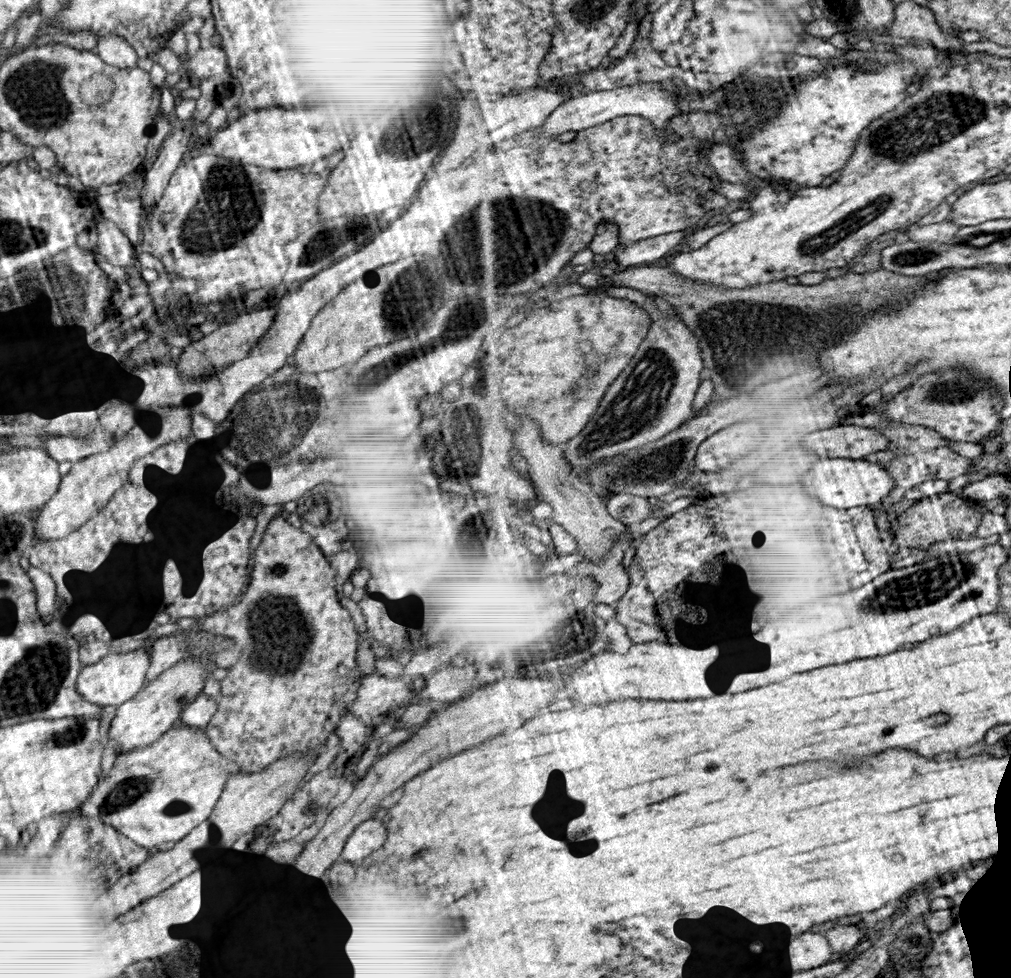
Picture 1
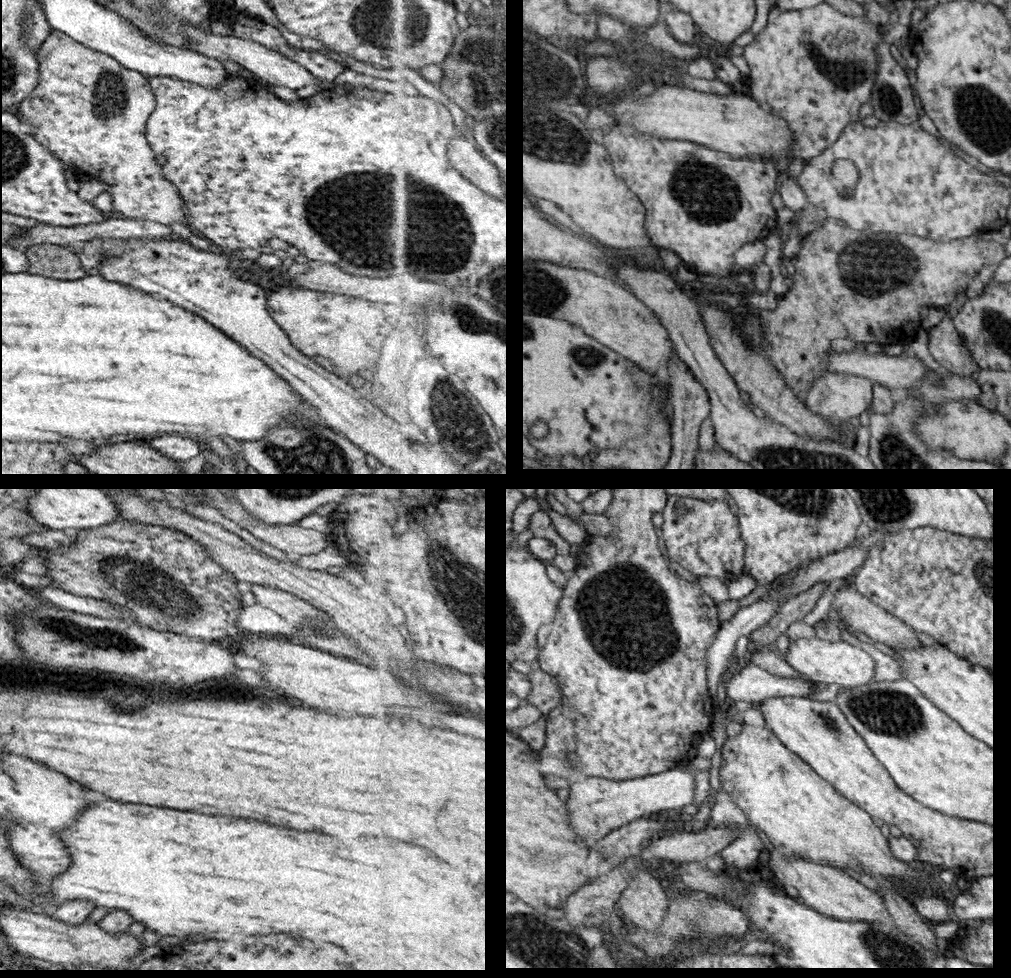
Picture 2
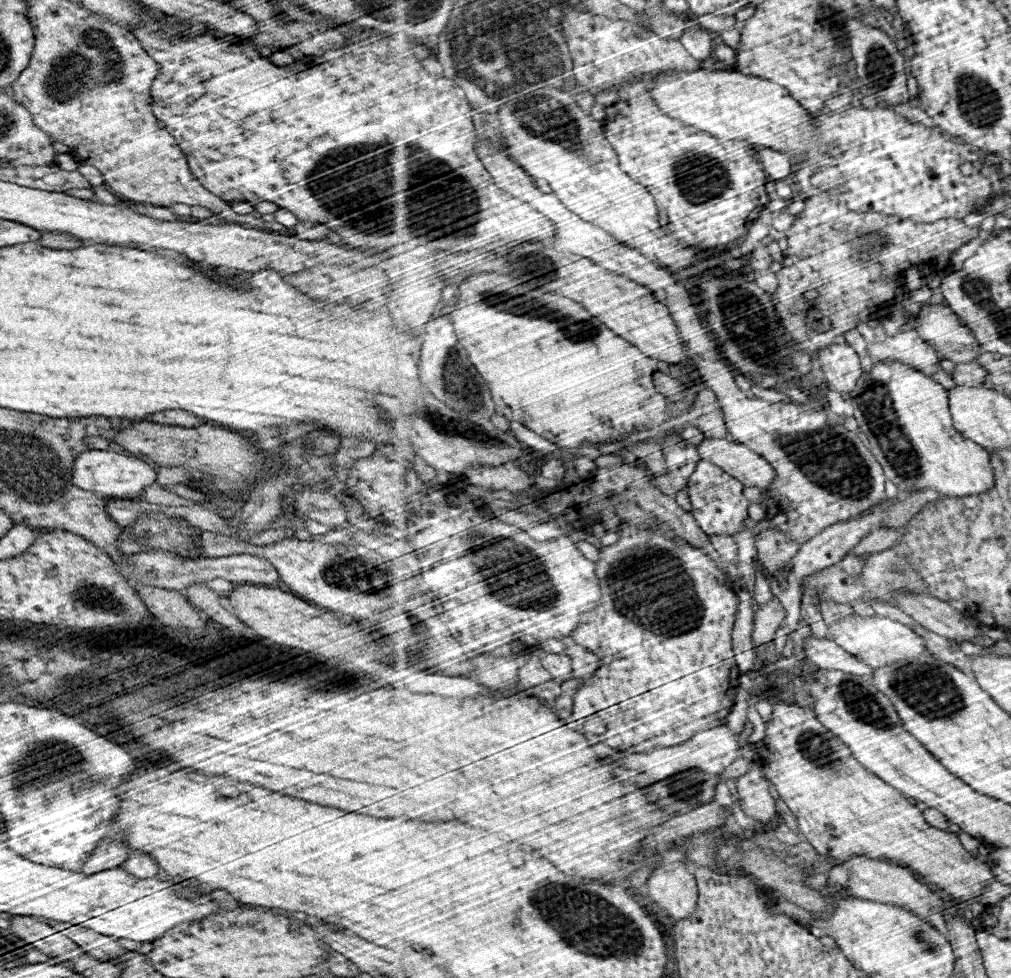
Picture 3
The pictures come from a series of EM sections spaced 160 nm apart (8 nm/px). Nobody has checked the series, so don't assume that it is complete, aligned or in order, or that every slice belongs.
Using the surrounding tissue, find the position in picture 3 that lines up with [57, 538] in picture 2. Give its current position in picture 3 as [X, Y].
[77, 499]

